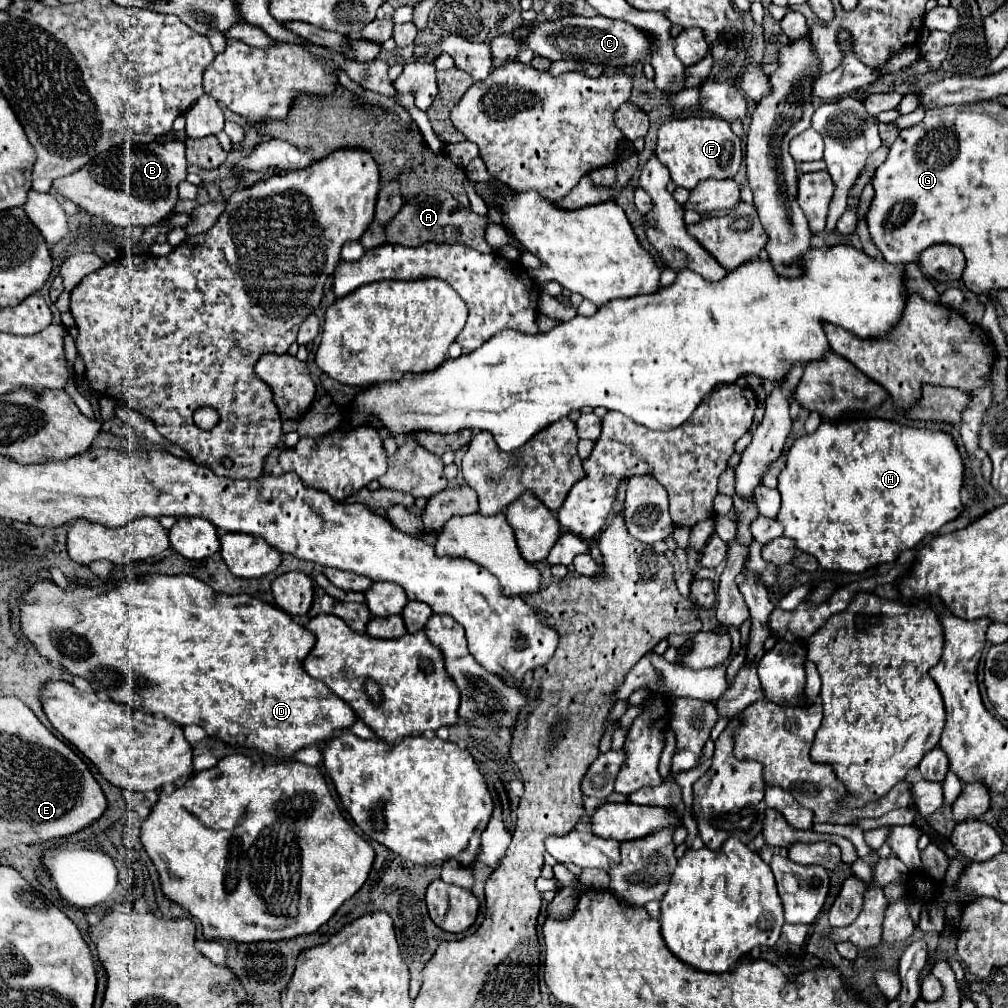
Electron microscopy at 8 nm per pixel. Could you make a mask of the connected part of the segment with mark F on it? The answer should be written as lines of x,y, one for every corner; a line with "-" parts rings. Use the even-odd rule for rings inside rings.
686,118
686,120
670,120
664,122
658,130
658,142
654,150
656,158
670,170
670,178
674,180
676,186
682,186
686,190
692,190
698,182
716,178
716,180
726,180
734,178
740,170
742,164
742,142
740,138
732,132
730,124
722,118

